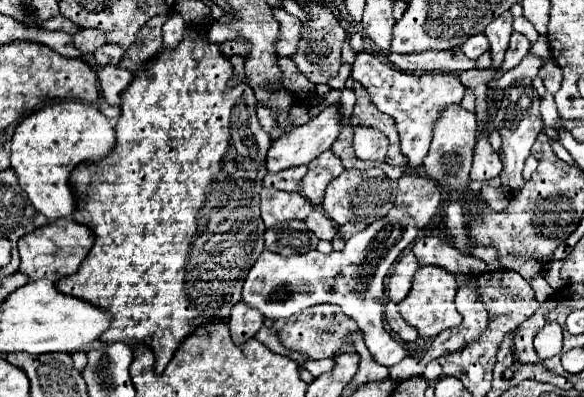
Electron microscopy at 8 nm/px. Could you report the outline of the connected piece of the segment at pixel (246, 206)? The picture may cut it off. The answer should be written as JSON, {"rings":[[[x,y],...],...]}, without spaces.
{"rings":[[[186,27],[184,39],[178,43],[178,47],[164,47],[154,59],[146,61],[140,73],[134,75],[130,85],[122,91],[122,113],[114,127],[116,131],[116,145],[108,153],[108,157],[94,161],[94,163],[80,163],[72,175],[70,181],[80,197],[80,205],[74,211],[74,221],[86,225],[94,233],[94,247],[90,249],[88,257],[82,261],[80,269],[56,283],[58,291],[74,297],[82,297],[86,301],[92,301],[98,307],[104,307],[112,315],[110,329],[102,333],[104,343],[128,343],[134,347],[136,343],[146,343],[152,347],[156,355],[156,373],[162,373],[168,361],[172,359],[174,351],[178,349],[180,341],[198,327],[198,323],[206,323],[210,319],[228,319],[230,307],[240,301],[242,283],[250,271],[250,267],[256,263],[264,249],[264,223],[260,217],[260,191],[262,191],[262,179],[268,173],[266,171],[266,153],[272,145],[270,135],[262,131],[258,117],[256,117],[256,97],[248,83],[228,85],[232,81],[232,63],[230,59],[220,51],[216,43],[206,41],[206,29],[202,27]]]}

